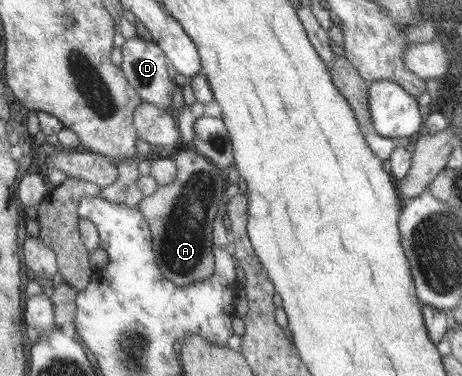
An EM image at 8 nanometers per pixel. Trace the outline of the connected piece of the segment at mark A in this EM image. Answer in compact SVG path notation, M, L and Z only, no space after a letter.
M184 147L172 156L178 167L178 177L170 185L157 186L157 190L150 196L143 196L138 204L138 209L146 218L151 229L153 250L158 267L163 275L172 283L180 287L191 283L210 279L215 273L215 247L212 239L215 215L218 207L224 201L224 193L227 193L227 173L222 170L205 155L200 155L191 147Z

